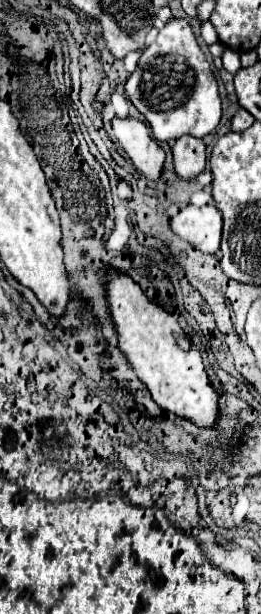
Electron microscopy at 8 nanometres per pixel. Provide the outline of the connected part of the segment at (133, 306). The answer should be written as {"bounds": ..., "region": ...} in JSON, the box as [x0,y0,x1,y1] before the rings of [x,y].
{"bounds":[106,271,218,427],"region":[[[108,271],[106,289],[108,289],[108,303],[110,303],[110,311],[112,311],[112,321],[114,321],[114,327],[118,331],[120,351],[128,357],[138,379],[148,387],[148,391],[152,393],[152,399],[162,409],[166,409],[166,411],[170,411],[182,419],[190,419],[198,427],[216,427],[216,423],[218,423],[218,393],[214,391],[214,387],[208,379],[208,373],[202,365],[200,351],[190,345],[190,339],[188,339],[188,351],[184,349],[182,343],[188,337],[188,333],[182,329],[178,319],[172,313],[164,311],[160,305],[146,299],[142,289],[128,275]]]}

